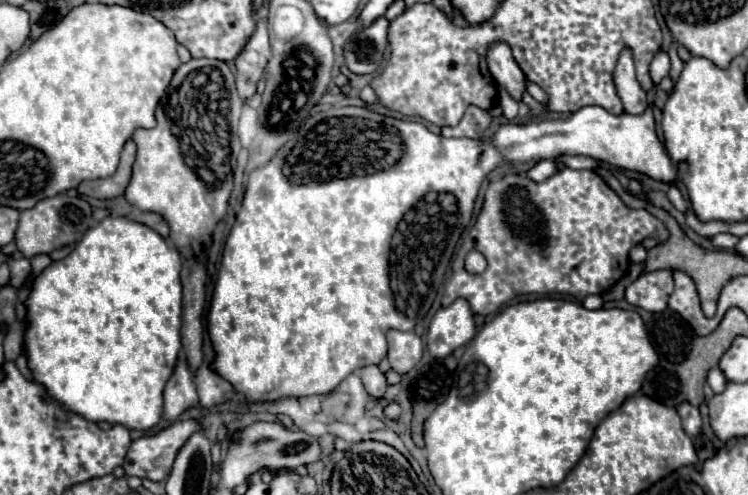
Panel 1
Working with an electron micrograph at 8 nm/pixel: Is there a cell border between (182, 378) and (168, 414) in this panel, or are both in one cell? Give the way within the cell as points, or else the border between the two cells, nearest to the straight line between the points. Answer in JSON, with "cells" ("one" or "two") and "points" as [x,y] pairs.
{"cells":"one","points":[[189,401]]}

